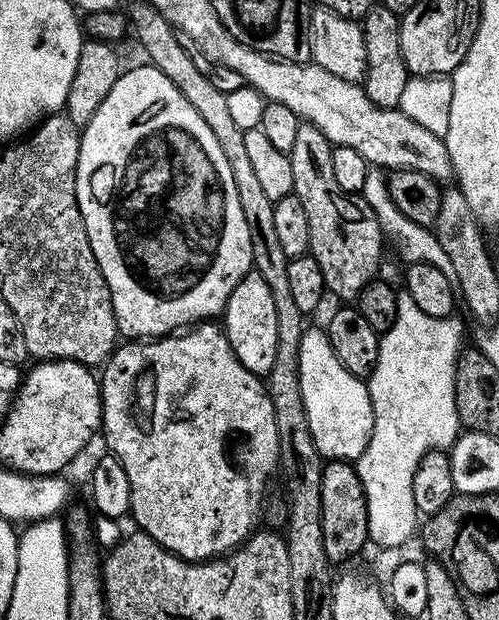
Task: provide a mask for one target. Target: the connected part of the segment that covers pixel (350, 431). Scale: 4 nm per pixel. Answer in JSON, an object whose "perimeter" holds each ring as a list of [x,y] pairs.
{"perimeter":[[[307,328],[304,332],[300,340],[298,375],[304,412],[308,416],[308,428],[316,448],[323,459],[353,463],[364,452],[372,436],[374,413],[369,385],[341,363],[322,328]]]}

